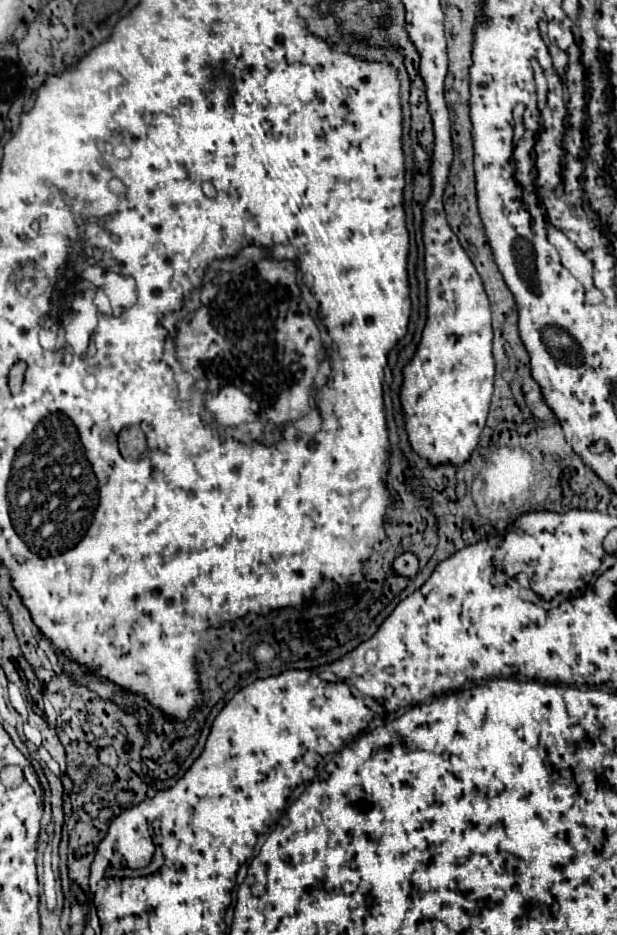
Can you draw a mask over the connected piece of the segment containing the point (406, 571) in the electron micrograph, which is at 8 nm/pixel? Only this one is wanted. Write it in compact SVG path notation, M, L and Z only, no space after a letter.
M403 554L403 556L399 556L397 564L399 564L399 574L401 576L413 578L417 574L417 570L419 570L419 562L417 562L415 554Z

